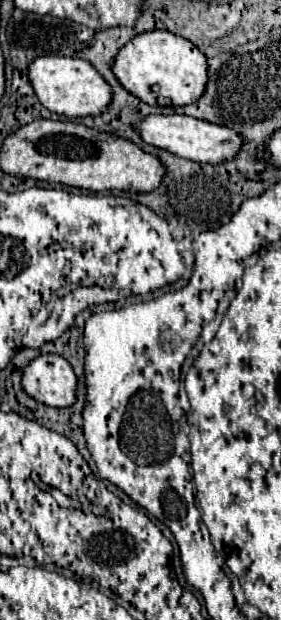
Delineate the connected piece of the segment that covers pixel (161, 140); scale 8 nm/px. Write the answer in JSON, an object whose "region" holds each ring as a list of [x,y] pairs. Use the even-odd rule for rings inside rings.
{"region":[[[148,116],[136,126],[138,134],[142,136],[144,142],[154,144],[158,148],[170,150],[172,154],[178,154],[182,158],[200,162],[200,164],[222,164],[228,160],[234,160],[236,154],[240,152],[240,146],[244,144],[242,136],[234,132],[232,128],[220,126],[220,124],[210,124],[192,116]]]}

